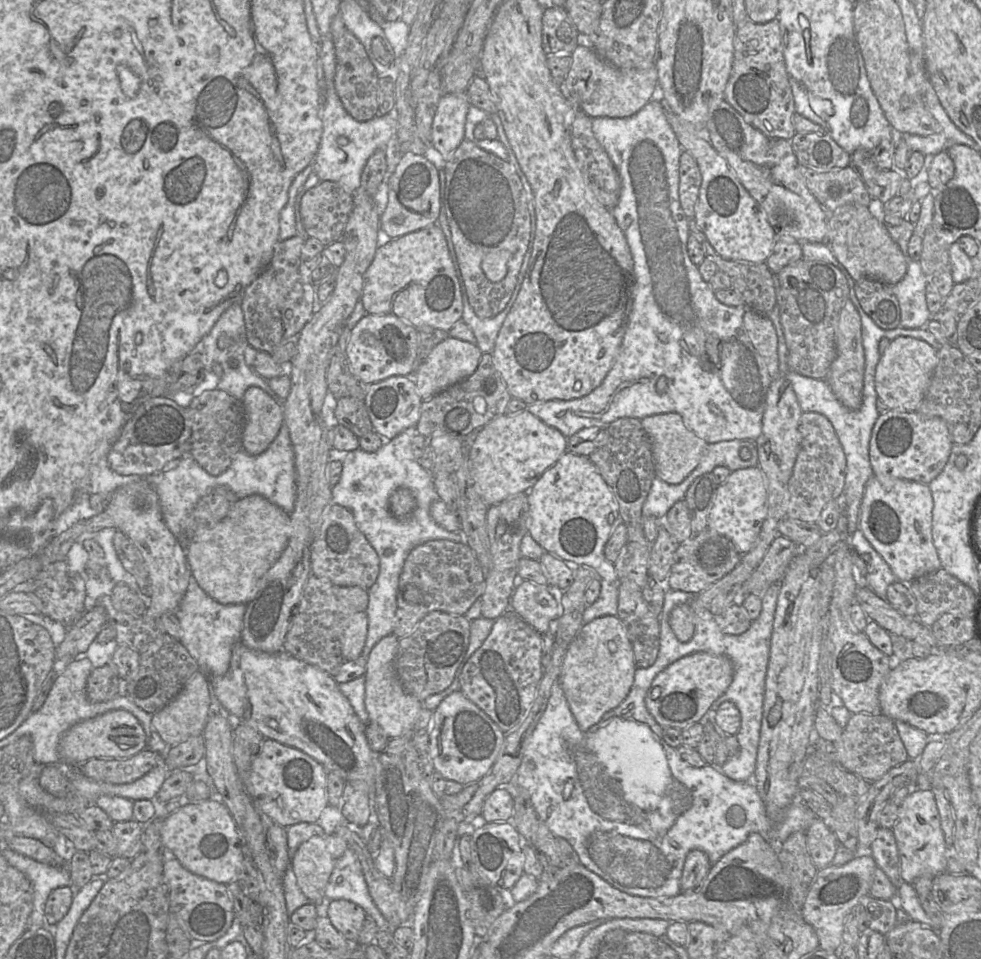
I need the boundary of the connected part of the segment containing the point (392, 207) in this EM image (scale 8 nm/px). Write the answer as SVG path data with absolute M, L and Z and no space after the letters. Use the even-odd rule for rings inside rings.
M406 152L398 163L394 172L387 177L388 202L380 215L380 230L378 236L378 247L386 244L391 239L405 234L415 232L426 227L437 224L440 213L440 184L439 173L433 163L425 156Z

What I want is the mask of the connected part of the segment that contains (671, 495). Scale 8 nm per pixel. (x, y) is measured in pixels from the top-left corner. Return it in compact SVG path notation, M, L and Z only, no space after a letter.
M692 471L679 484L668 484L656 476L642 507L643 518L652 516L663 521L669 509L676 502L685 498L689 486L700 475L694 476Z

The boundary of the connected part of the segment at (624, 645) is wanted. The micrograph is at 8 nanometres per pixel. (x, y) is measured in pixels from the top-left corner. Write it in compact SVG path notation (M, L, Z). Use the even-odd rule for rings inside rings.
M603 616L582 626L564 657L559 682L581 731L587 732L628 695L636 671L633 646L617 616Z

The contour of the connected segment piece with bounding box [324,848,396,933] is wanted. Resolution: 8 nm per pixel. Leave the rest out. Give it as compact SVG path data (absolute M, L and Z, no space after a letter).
M347 848L338 858L324 890L325 902L337 899L351 901L373 918L379 930L391 932L392 927L383 917L371 898L355 852Z

